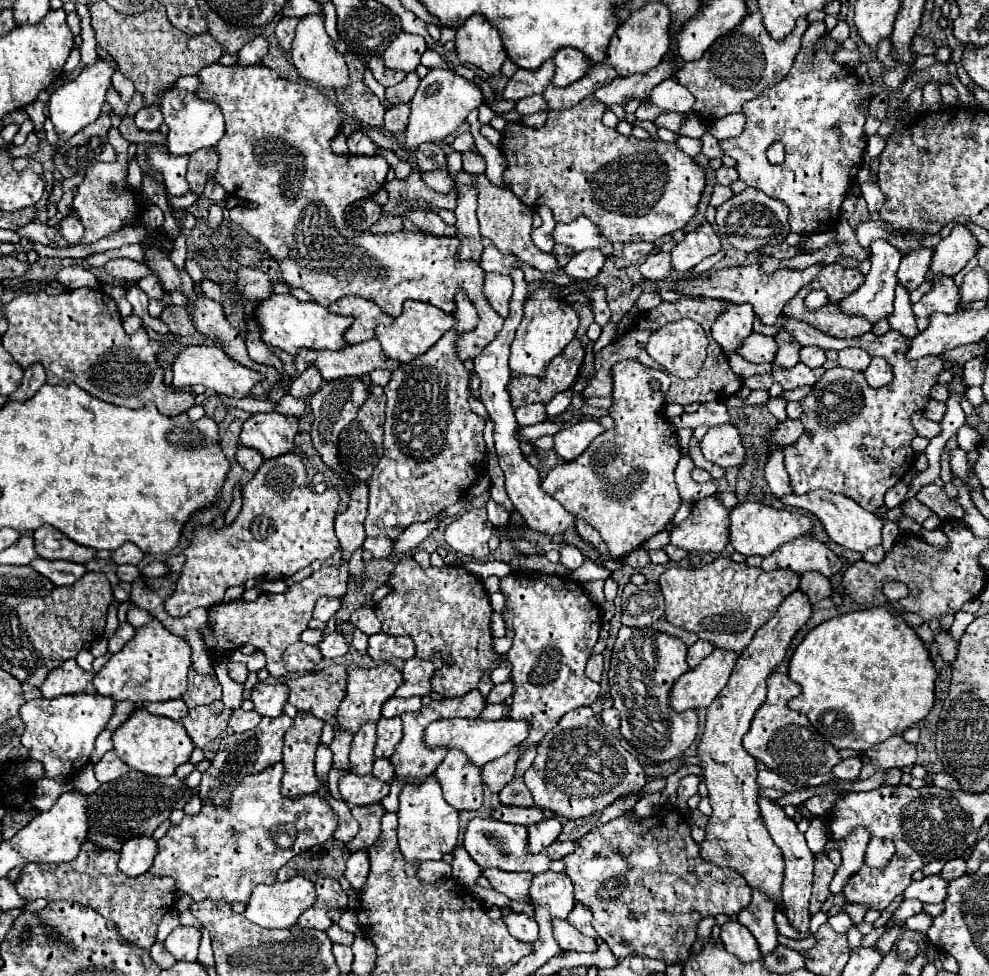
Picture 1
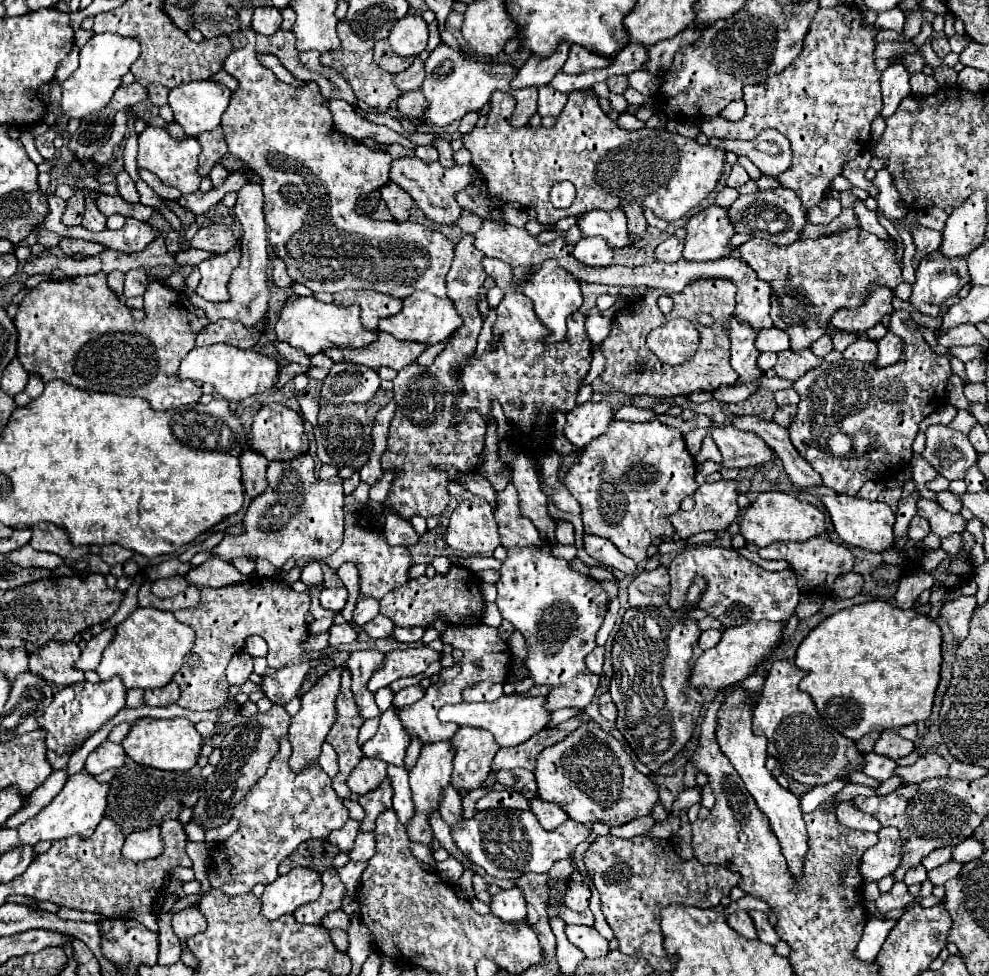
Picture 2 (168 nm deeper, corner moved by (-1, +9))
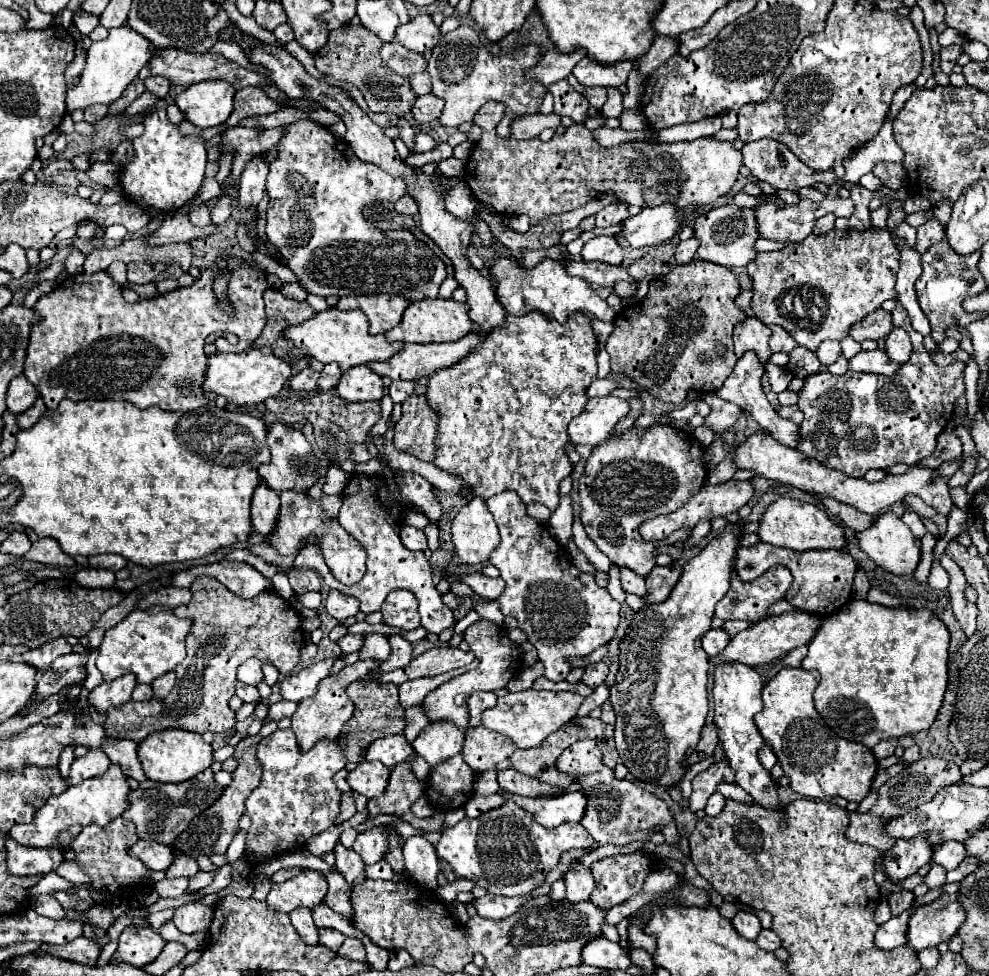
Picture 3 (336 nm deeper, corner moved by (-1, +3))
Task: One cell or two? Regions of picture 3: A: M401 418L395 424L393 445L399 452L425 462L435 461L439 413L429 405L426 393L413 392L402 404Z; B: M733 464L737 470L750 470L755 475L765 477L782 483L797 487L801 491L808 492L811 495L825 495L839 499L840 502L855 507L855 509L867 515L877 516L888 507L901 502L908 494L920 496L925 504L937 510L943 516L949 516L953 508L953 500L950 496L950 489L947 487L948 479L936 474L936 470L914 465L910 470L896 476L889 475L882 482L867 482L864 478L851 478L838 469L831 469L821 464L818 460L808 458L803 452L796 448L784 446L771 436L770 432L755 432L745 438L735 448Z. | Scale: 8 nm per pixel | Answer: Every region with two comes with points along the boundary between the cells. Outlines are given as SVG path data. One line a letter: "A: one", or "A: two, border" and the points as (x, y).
A: one
B: one

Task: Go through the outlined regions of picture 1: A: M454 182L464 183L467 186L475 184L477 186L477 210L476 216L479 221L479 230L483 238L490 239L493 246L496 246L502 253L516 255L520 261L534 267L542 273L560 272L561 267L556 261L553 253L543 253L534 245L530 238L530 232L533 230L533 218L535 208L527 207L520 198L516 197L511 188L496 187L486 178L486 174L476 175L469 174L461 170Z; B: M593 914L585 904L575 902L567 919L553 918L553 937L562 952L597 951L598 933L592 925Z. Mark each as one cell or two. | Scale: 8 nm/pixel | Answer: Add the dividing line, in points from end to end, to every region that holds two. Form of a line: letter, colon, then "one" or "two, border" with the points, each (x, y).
A: one
B: two, border (566, 920), (581, 932), (595, 940)

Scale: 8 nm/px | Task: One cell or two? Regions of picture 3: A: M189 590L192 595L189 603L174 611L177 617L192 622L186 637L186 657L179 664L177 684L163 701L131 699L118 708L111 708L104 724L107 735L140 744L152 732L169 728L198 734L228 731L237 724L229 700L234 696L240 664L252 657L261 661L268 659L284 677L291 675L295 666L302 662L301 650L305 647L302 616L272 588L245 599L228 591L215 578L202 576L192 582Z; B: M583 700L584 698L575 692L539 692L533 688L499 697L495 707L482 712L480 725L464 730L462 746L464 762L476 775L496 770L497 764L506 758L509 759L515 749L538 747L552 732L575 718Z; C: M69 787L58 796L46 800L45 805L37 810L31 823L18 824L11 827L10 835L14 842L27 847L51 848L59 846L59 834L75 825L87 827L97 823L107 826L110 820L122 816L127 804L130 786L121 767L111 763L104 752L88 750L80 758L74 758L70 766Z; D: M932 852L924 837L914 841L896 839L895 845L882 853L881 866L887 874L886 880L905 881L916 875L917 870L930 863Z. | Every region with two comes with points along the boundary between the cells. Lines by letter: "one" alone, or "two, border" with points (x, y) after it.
A: one
B: two, border (479, 725), (504, 735), (516, 748)
C: two, border (111, 763), (100, 775), (69, 785)
D: one

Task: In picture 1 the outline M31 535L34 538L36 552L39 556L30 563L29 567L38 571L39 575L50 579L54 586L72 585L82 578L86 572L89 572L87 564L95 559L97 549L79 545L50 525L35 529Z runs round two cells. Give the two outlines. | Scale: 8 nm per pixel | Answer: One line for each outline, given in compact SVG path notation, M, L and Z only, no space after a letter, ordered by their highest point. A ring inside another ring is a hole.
M50 525L35 529L31 535L41 559L88 564L96 557L97 549L79 545Z
M40 556L34 559L29 567L38 571L39 575L50 579L54 586L72 585L82 578L86 572L89 572L87 564L41 559Z

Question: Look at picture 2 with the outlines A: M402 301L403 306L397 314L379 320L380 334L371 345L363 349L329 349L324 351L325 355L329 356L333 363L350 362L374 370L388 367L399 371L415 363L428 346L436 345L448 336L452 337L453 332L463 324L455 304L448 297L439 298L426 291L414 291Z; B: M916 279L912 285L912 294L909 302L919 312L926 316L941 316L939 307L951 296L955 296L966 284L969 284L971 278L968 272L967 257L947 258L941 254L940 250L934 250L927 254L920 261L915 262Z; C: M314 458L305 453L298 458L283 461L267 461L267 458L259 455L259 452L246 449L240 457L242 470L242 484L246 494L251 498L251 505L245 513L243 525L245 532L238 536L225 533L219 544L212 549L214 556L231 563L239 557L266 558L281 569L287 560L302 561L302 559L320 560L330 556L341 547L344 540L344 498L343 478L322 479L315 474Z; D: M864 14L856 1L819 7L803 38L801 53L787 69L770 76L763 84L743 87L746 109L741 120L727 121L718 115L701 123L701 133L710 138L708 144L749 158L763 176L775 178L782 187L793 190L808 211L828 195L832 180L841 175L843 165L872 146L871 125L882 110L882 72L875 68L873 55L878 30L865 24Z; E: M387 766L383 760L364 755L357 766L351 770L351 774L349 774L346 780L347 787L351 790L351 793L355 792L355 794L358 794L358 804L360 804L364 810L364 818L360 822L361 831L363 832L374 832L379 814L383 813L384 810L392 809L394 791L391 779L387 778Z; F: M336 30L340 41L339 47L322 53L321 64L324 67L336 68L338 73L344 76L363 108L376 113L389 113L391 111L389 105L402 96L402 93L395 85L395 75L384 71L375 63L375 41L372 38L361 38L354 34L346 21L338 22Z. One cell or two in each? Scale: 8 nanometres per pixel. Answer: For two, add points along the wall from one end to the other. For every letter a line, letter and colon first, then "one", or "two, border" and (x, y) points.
A: two, border (380, 331), (386, 331), (397, 339), (419, 341), (427, 347)
B: one
C: two, border (270, 462), (265, 470), (266, 488), (252, 500)
D: two, border (710, 138), (751, 140), (766, 128), (780, 131), (789, 142), (791, 164), (775, 178)
E: two, border (386, 777), (377, 787), (359, 796)
F: one

